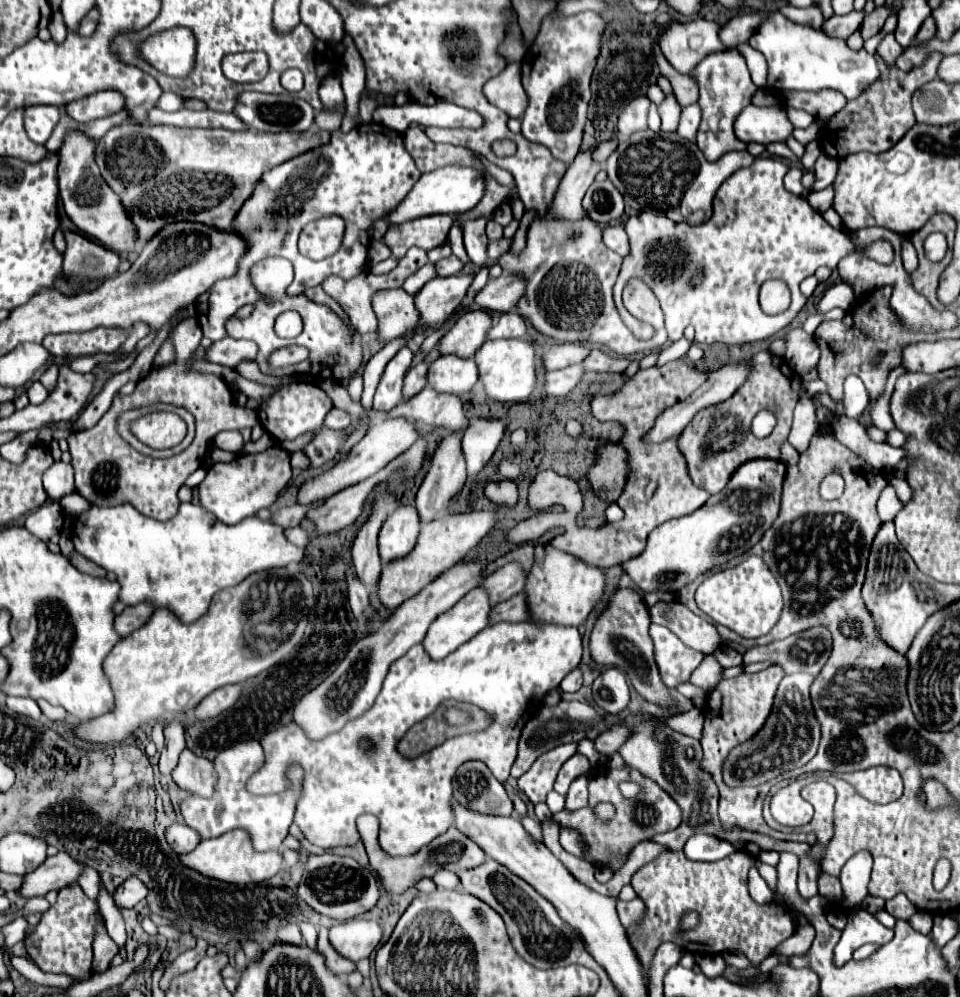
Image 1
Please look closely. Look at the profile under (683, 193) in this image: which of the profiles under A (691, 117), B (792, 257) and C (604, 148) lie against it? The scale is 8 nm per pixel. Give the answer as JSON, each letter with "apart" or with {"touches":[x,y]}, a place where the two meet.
{"A":{"touches":[683,137]},"B":{"touches":[712,200]},"C":{"touches":[613,151]}}

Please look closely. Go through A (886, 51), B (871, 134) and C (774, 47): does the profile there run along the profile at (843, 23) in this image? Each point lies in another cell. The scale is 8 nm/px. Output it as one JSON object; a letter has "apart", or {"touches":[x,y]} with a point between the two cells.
{"A":"apart","B":"apart","C":{"touches":[831,37]}}

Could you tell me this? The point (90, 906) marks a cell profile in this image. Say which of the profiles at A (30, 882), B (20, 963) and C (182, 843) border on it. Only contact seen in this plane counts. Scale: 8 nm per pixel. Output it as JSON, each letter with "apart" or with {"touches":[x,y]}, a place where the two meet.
{"A":{"touches":[66,886]},"B":{"touches":[38,966]},"C":"apart"}

